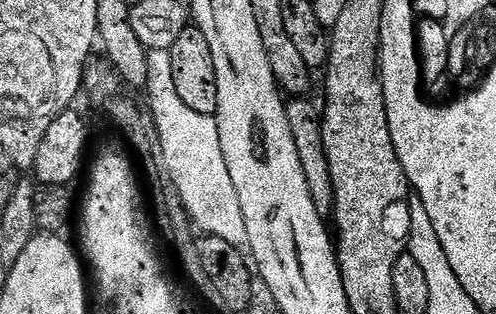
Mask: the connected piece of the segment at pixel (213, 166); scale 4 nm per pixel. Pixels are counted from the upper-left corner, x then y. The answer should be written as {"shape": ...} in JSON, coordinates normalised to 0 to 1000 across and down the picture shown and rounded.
{"shape":[[[308,156],[298,166],[302,232],[292,280],[298,344],[315,392],[323,430],[325,471],[333,494],[333,525],[349,557],[357,608],[363,611],[365,646],[391,726],[403,745],[438,761],[454,761],[454,774],[470,774],[470,787],[502,796],[502,736],[494,736],[494,685],[486,685],[486,643],[478,634],[478,608],[470,599],[470,570],[462,570],[462,532],[454,532],[454,494],[446,494],[446,443],[438,417],[431,373],[415,373],[383,347],[365,315],[349,255],[349,194],[343,159]]]}

